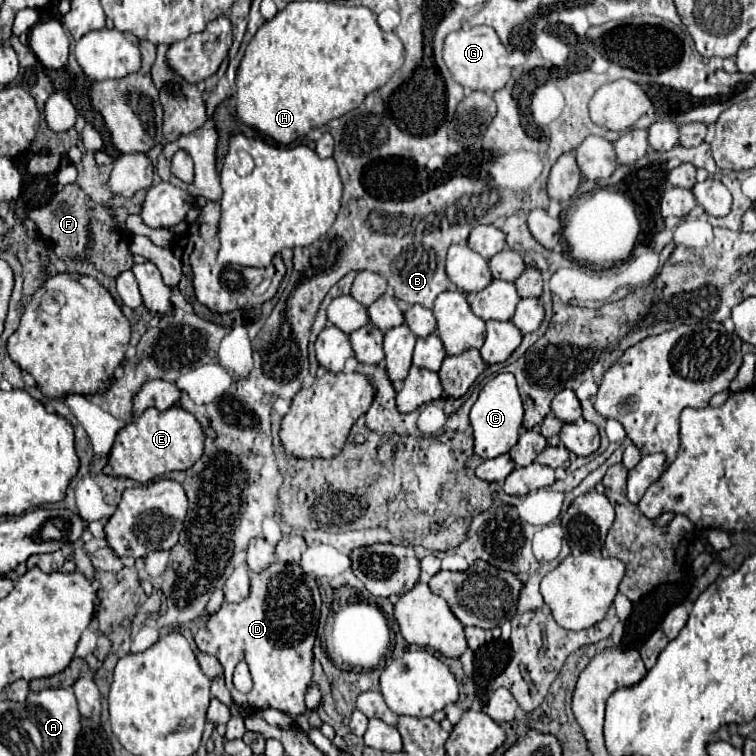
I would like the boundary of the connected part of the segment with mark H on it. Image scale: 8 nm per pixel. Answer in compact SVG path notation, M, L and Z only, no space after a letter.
M293 1L273 19L265 21L247 45L247 51L237 69L237 117L245 125L271 137L273 141L289 145L295 139L307 135L311 129L323 127L331 119L343 117L355 107L361 107L363 101L367 103L367 99L373 99L373 117L377 119L377 129L395 129L393 121L389 121L387 117L385 101L395 87L409 80L391 77L403 65L403 59L405 49L401 39L395 33L385 33L377 25L377 17L369 7L345 7L321 1Z

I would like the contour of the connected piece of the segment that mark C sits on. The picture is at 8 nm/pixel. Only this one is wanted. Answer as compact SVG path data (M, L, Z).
M499 373L495 379L491 379L479 393L475 405L471 407L471 427L473 427L473 443L475 443L475 455L481 459L493 459L503 453L509 453L509 449L519 439L519 429L523 421L523 405L521 397L515 385L515 377L511 373Z

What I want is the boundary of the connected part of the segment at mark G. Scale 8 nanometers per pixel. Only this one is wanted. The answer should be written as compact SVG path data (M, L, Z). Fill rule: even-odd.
M463 27L451 33L445 39L445 47L443 47L443 59L453 79L467 89L487 91L487 93L503 89L505 83L509 81L511 67L507 65L507 55L509 53L493 27Z

